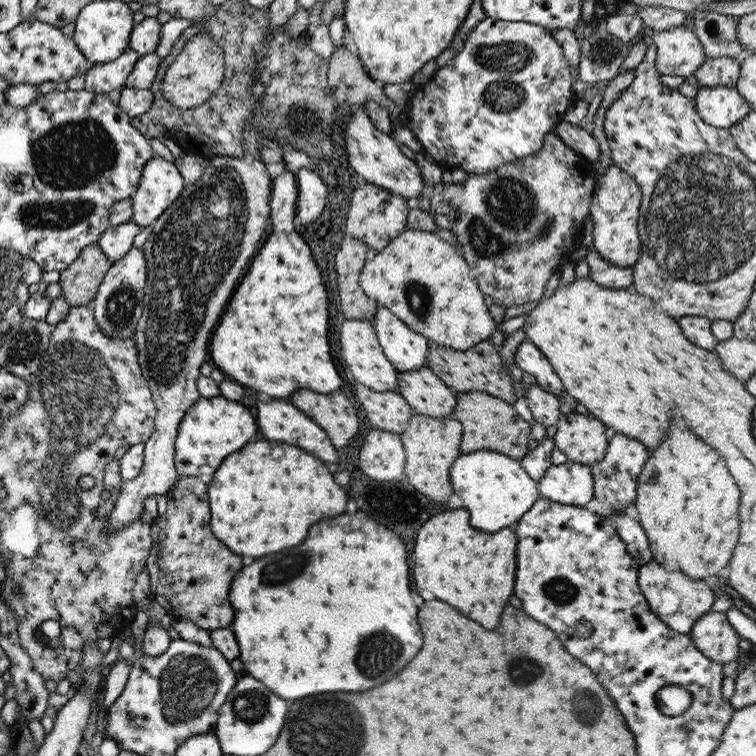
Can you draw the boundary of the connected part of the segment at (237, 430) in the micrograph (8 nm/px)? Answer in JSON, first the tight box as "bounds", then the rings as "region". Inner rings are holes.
{"bounds":[173,396,257,478],"region":[[[221,396],[209,400],[199,398],[185,411],[178,424],[173,457],[177,476],[211,478],[221,460],[247,444],[253,434],[257,434],[257,426],[247,408]]]}

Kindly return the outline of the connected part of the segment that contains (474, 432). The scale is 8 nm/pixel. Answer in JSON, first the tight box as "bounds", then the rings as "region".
{"bounds":[451,391,530,461],"region":[[[481,391],[454,393],[455,406],[451,417],[459,421],[462,426],[459,445],[461,453],[489,449],[518,461],[525,456],[528,451],[527,441],[530,437],[530,428],[529,424],[515,413],[512,404]]]}

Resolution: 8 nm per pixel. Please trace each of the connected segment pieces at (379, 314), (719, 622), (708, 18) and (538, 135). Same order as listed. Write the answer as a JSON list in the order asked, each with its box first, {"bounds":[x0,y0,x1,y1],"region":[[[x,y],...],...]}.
[{"bounds":[371,306,430,372],"region":[[[381,306],[377,307],[371,323],[385,358],[395,370],[405,372],[426,366],[430,344],[424,336],[413,332],[390,310]]]},{"bounds":[688,611,740,666],"region":[[[709,611],[702,614],[693,623],[688,635],[691,637],[694,647],[698,652],[701,652],[703,656],[713,662],[717,662],[721,666],[727,664],[727,662],[733,662],[733,660],[737,660],[738,658],[740,638],[733,628],[728,625],[726,616],[722,612]]]},{"bounds":[693,12,745,59],"region":[[[694,12],[693,29],[695,37],[701,42],[706,59],[735,58],[745,50],[735,35],[739,16],[729,16],[718,12]]]},{"bounds":[399,17,575,175],"region":[[[485,17],[467,34],[457,55],[443,68],[438,68],[429,82],[421,85],[421,100],[419,90],[411,96],[399,120],[406,117],[408,129],[419,141],[421,150],[437,164],[456,168],[465,175],[479,175],[541,148],[543,136],[564,120],[565,110],[575,101],[571,82],[563,51],[547,30],[536,24]]]}]

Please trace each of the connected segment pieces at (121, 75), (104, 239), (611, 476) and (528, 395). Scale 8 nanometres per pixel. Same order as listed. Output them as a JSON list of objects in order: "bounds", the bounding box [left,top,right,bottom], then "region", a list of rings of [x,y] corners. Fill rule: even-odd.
[{"bounds":[84,48,138,94],"region":[[[125,48],[123,53],[111,62],[91,64],[84,74],[84,89],[95,94],[105,94],[124,86],[138,55]]]},{"bounds":[97,220,141,263],"region":[[[130,220],[115,226],[109,225],[97,239],[97,246],[111,263],[119,260],[132,246],[133,238],[141,230]]]},{"bounds":[589,432,648,519],"region":[[[616,432],[606,446],[604,457],[595,465],[589,466],[594,482],[594,498],[603,503],[603,518],[608,519],[611,513],[633,507],[638,474],[647,460],[648,452],[638,440]]]},{"bounds":[523,385,561,427],"region":[[[536,385],[525,390],[523,396],[535,422],[539,422],[544,427],[556,424],[561,415],[559,413],[561,403],[559,398],[550,392],[541,390]]]}]

